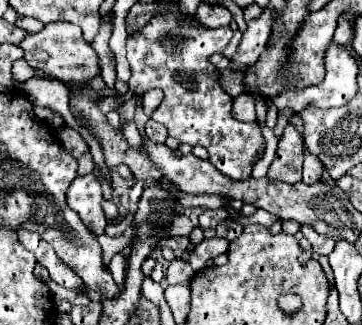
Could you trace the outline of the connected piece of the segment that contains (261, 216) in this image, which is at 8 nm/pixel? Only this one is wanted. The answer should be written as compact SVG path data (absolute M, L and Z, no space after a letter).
M258 209L256 213L254 213L252 216L241 216L241 218L237 221L244 227L246 227L249 224L261 224L263 226L266 226L269 228L272 226L273 223L275 223L278 218L276 216L270 214L264 209Z

